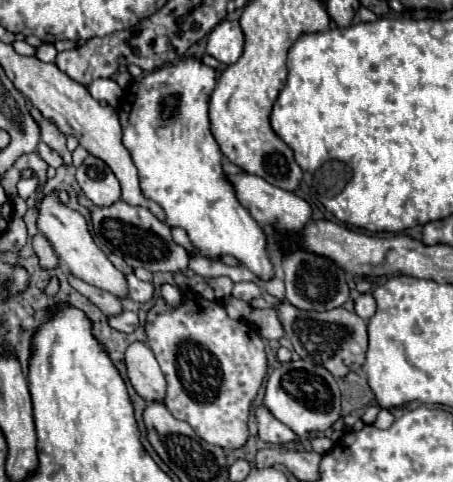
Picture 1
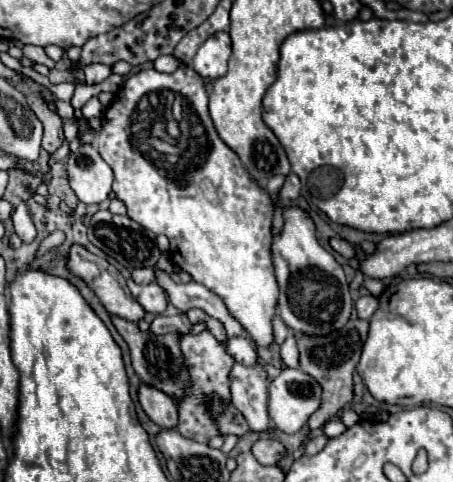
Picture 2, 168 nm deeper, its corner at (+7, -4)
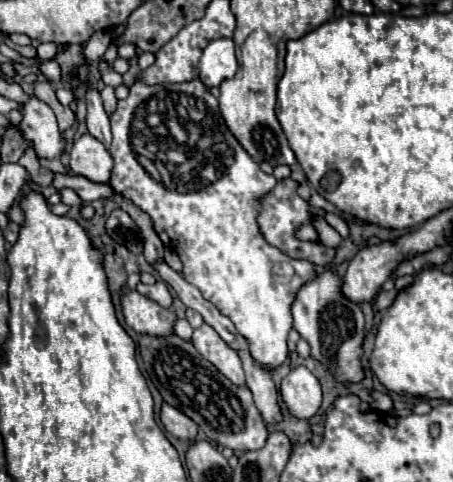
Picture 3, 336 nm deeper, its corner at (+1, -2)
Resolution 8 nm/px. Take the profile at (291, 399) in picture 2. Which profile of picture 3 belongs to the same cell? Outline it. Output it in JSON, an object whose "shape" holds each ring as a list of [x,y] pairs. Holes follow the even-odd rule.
{"shape":[[[304,366],[290,370],[290,374],[280,384],[280,394],[288,412],[298,420],[312,418],[322,404],[320,382]]]}

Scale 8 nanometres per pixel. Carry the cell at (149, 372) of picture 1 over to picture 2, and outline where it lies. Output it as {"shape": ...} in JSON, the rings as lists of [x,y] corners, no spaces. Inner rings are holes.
{"shape":[[[140,386],[138,390],[140,404],[148,418],[162,430],[172,430],[178,426],[178,406],[168,398],[168,394],[160,394],[160,390],[152,390],[152,386]]]}

